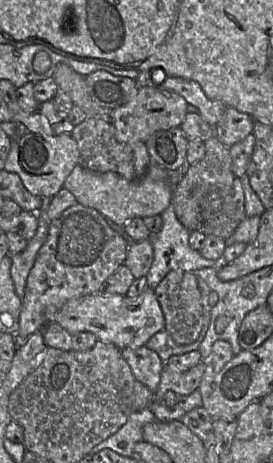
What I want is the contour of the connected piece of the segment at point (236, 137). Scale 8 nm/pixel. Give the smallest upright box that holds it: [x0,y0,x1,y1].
[214,107,254,148]

